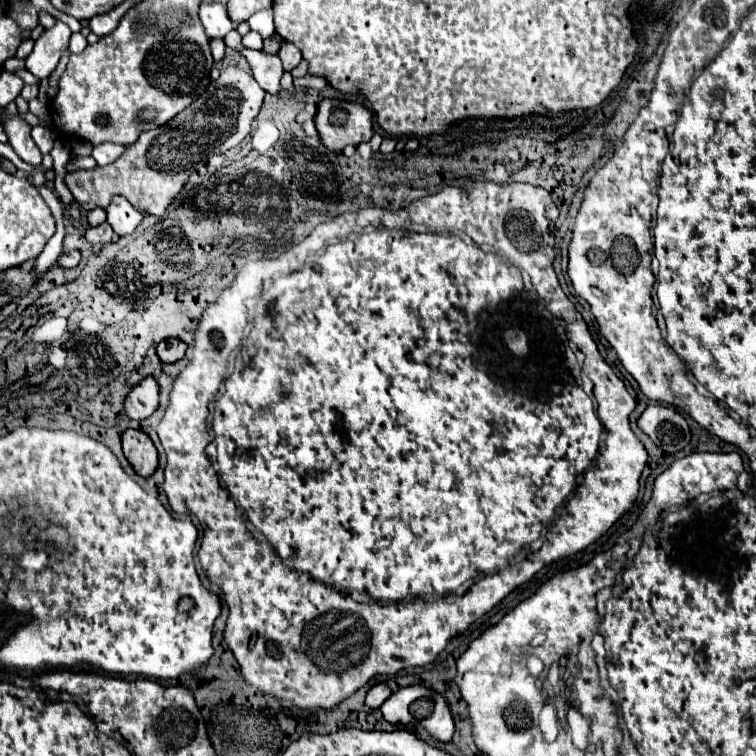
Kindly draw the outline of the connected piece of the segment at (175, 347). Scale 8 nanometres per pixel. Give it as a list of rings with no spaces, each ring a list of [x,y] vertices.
[[[165,338],[159,346],[157,346],[157,356],[167,362],[167,364],[173,364],[177,360],[181,360],[185,356],[185,350],[187,350],[187,344],[179,338]]]

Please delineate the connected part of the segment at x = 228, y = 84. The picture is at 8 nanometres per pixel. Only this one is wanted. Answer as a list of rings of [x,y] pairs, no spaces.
[[[229,66],[221,72],[217,86],[209,86],[205,94],[191,102],[187,110],[171,118],[171,122],[151,132],[143,132],[137,142],[127,146],[123,156],[119,156],[113,164],[69,172],[65,174],[65,184],[85,214],[95,208],[105,210],[111,198],[119,194],[127,198],[135,210],[151,216],[163,216],[189,176],[197,172],[199,162],[235,148],[249,136],[263,98],[265,92],[251,74],[239,70],[237,66]]]

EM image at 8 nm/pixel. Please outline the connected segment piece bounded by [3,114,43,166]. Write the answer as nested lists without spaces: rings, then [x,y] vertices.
[[[19,114],[5,118],[3,128],[9,136],[9,144],[13,146],[13,150],[19,154],[19,158],[31,166],[41,166],[41,152],[35,146],[33,138],[31,138],[31,126],[25,124]]]

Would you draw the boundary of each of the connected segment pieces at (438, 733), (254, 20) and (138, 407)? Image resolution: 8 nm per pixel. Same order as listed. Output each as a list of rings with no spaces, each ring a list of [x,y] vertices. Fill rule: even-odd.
[[[407,686],[407,688],[401,688],[397,692],[393,692],[381,706],[381,712],[385,716],[387,722],[391,724],[401,724],[401,726],[417,726],[421,724],[431,736],[435,736],[437,740],[441,742],[449,742],[453,732],[455,732],[455,722],[453,722],[453,714],[449,710],[449,704],[447,700],[437,694],[435,690],[431,688],[425,688],[425,686]]]
[[[272,7],[257,12],[247,23],[250,29],[258,32],[263,39],[269,38],[275,32]]]
[[[155,378],[139,382],[125,398],[125,412],[133,420],[145,420],[159,408],[159,384]]]

